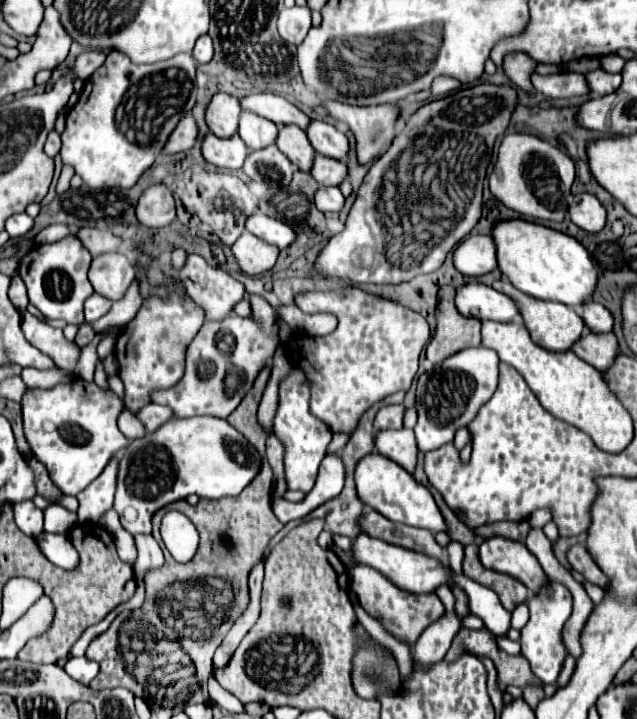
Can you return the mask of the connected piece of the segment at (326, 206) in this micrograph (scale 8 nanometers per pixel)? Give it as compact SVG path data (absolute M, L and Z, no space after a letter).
M320 186L314 198L320 212L340 212L344 206L344 196L338 186Z

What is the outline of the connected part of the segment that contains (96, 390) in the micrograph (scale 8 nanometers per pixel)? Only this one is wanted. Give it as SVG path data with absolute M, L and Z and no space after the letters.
M72 378L72 382L56 384L54 388L28 388L22 396L22 420L24 420L24 436L30 444L30 450L38 462L46 466L52 482L70 496L76 496L82 488L86 488L92 480L96 480L106 468L110 456L116 450L122 450L128 440L118 430L118 416L124 410L122 398L118 398L112 390L104 390L94 382L86 382L82 378Z

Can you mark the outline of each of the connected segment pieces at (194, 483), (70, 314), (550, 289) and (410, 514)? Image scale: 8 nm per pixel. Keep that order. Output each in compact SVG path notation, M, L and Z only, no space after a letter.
M214 416L172 418L158 430L134 440L132 456L120 458L114 510L130 534L150 534L154 512L166 504L188 494L210 500L238 496L258 474L258 468L258 452L226 420Z
M68 234L64 236L62 240L58 242L52 242L52 244L40 244L40 246L34 246L30 250L30 264L28 264L28 258L26 262L20 262L20 276L22 280L26 282L28 286L28 296L30 296L30 302L46 316L46 318L52 318L52 320L66 320L68 324L82 324L84 322L84 300L94 292L86 272L90 268L90 262L92 262L92 256L90 252L82 246L82 242L76 240L76 236Z
M498 220L490 236L496 244L498 268L514 288L540 300L554 300L576 308L592 300L596 284L594 264L576 238L528 220Z
M376 452L366 454L356 464L354 480L356 480L358 498L364 504L372 506L382 516L386 516L388 520L402 522L402 524L408 524L408 526L414 526L414 528L426 528L434 534L436 532L446 532L444 518L442 518L432 494L428 492L428 488L418 484L412 474L408 474L400 464L392 462L390 458L386 458L382 454L376 454Z

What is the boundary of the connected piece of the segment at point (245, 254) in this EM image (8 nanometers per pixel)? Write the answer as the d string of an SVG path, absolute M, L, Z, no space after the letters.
M242 232L242 236L232 244L232 254L238 260L238 266L244 274L264 274L268 272L278 258L278 248L256 238L250 232Z

